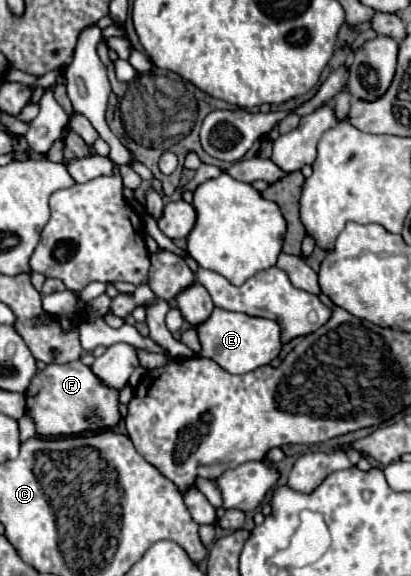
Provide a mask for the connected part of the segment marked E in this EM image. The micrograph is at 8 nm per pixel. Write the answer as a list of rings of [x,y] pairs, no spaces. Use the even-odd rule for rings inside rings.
[[[215,309],[205,321],[205,325],[197,327],[199,341],[201,341],[201,357],[209,357],[217,361],[225,371],[233,375],[245,375],[249,371],[255,371],[257,367],[269,365],[283,349],[281,345],[281,327],[263,317],[251,317],[245,313]]]

